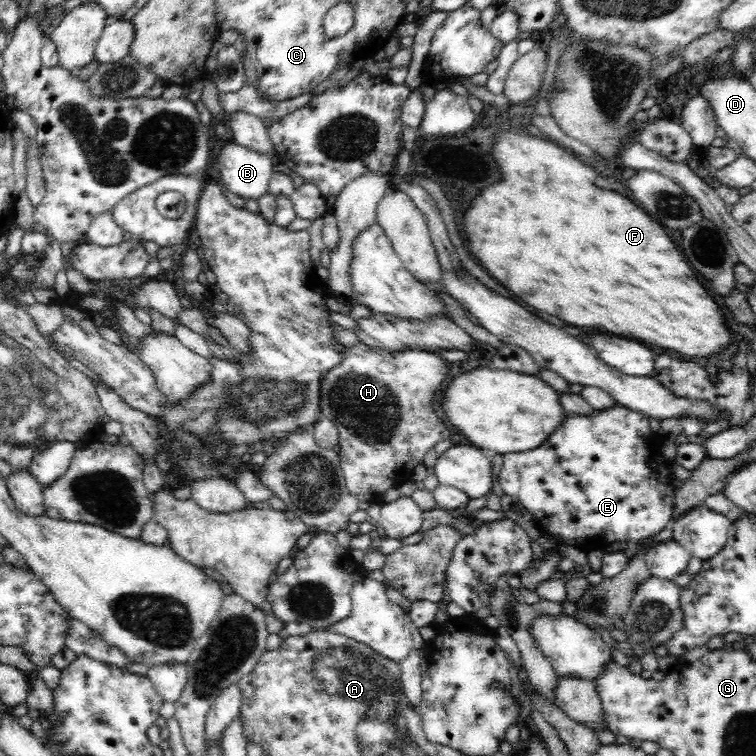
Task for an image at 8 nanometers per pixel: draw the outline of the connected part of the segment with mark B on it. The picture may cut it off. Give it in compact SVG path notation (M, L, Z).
M231 142L222 148L217 161L228 192L244 200L257 201L270 194L269 182L275 173L270 157Z

